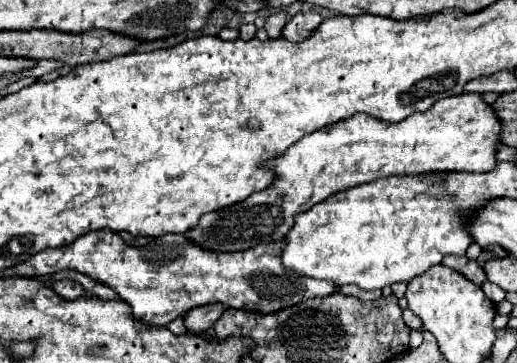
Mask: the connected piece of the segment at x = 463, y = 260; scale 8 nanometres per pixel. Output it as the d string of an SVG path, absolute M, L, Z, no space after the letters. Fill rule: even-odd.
M445 255L445 259L441 261L445 267L465 275L471 283L475 285L483 285L485 283L485 271L477 265L477 261L473 259L467 259L467 257L459 257L459 255Z

